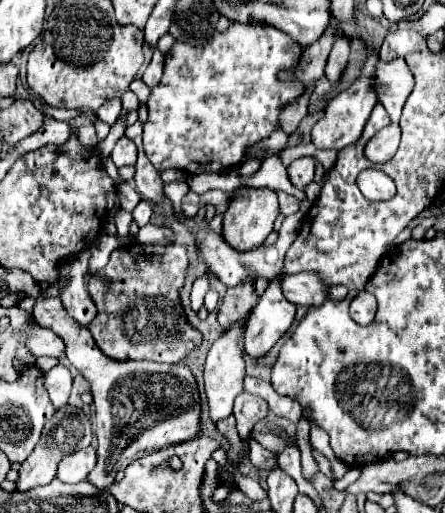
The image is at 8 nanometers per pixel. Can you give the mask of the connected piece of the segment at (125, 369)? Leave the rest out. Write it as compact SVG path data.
M39 299L35 321L55 331L65 341L65 355L73 367L91 383L93 405L97 411L97 465L89 481L99 489L109 489L121 465L127 465L137 451L161 449L193 439L199 431L199 391L185 365L165 365L153 361L115 361L101 353L87 327L81 327L61 305L61 299Z

